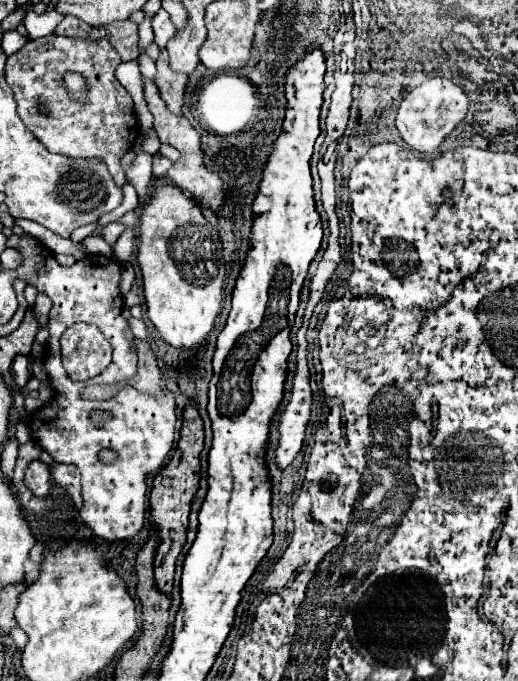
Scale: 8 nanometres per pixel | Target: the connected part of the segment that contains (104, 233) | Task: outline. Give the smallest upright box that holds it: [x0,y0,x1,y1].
[101,221,125,245]

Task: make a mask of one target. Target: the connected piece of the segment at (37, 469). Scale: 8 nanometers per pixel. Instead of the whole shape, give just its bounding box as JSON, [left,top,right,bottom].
[25,461,51,497]

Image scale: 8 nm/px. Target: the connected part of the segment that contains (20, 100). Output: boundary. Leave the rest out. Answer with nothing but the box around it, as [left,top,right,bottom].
[5,35,139,185]

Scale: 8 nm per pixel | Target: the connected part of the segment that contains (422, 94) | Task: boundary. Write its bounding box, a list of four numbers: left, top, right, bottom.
[395,77,469,157]

